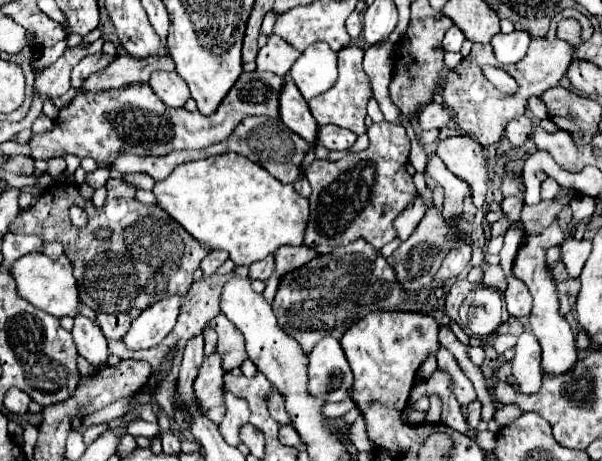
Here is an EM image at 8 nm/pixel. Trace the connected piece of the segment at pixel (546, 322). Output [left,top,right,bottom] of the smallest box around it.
[512,221,578,375]

